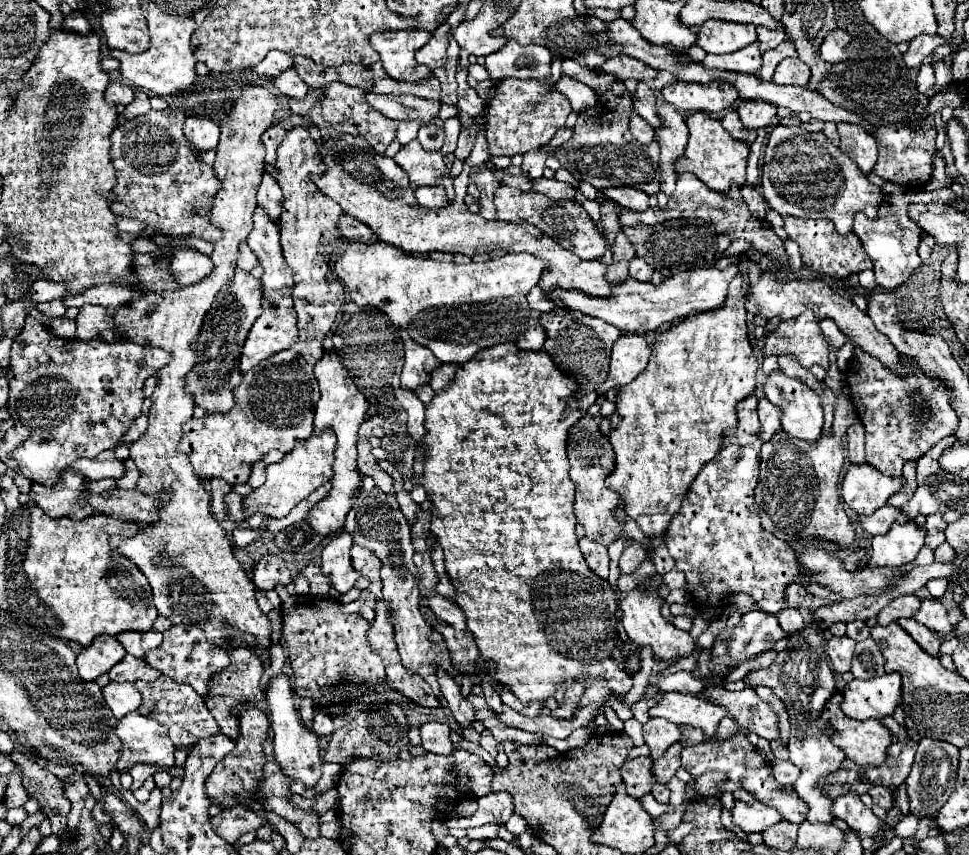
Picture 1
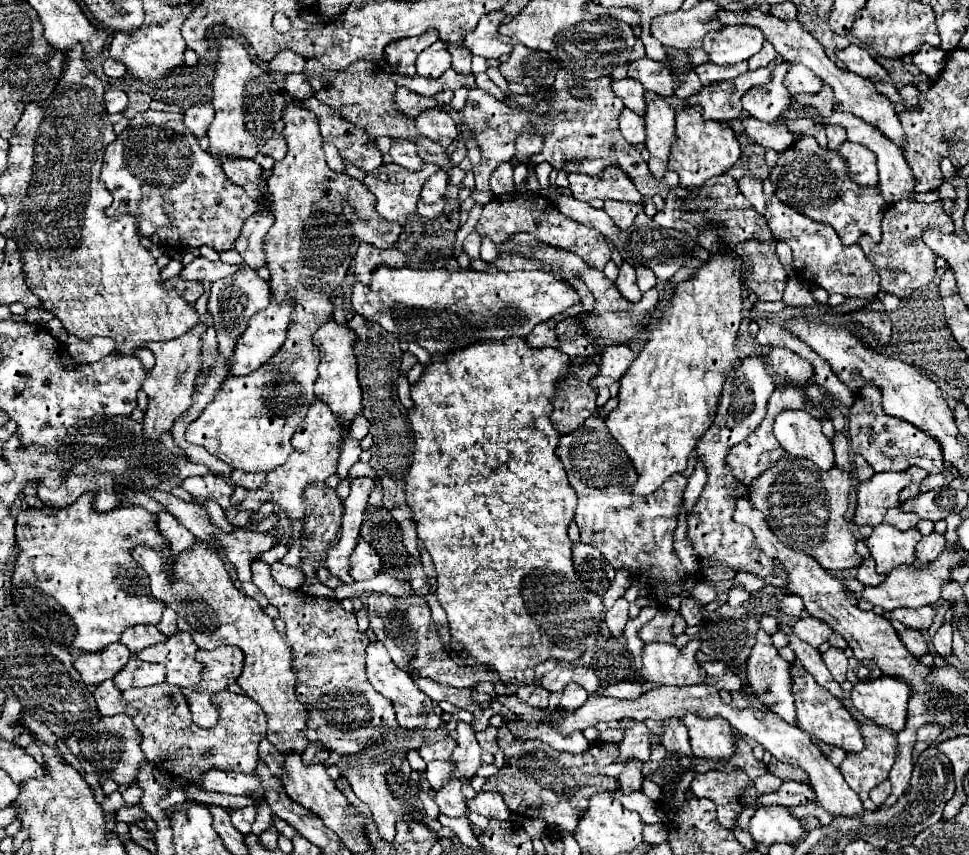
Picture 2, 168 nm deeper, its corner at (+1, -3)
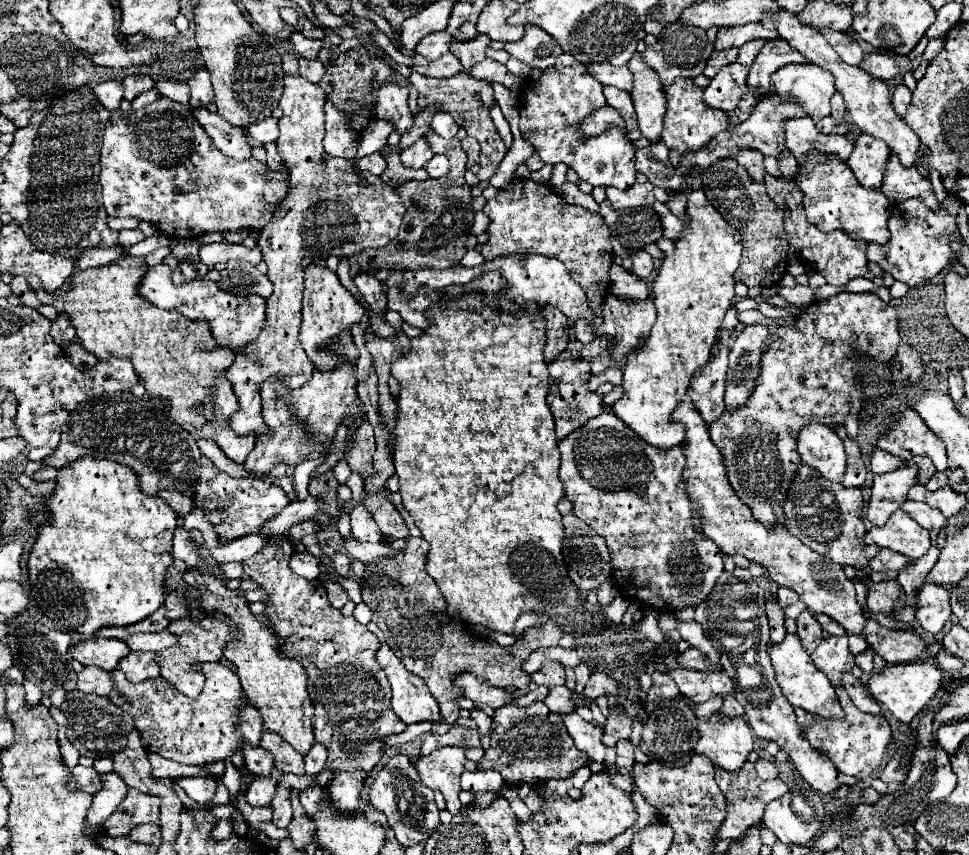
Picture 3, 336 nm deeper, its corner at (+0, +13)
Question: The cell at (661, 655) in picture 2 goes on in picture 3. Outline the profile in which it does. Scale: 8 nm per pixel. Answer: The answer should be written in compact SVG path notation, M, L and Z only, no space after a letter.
M677 668L669 670L669 676L679 686L681 696L689 698L695 704L703 704L713 696L725 698L729 694L735 694L735 684L723 670L693 672L687 668Z

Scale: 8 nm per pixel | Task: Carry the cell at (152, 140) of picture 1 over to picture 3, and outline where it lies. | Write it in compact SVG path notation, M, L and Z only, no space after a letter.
M161 98L141 110L113 112L105 124L105 136L101 146L101 176L103 208L109 216L133 216L137 220L151 222L159 232L171 238L197 238L207 232L229 230L253 230L271 222L283 200L271 204L265 200L265 180L287 182L285 174L273 172L267 162L233 160L223 156L213 140L205 134L201 124L189 112L189 106Z

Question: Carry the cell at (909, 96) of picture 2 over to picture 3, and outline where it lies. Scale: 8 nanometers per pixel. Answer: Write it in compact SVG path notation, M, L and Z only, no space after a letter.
M899 84L895 88L895 92L893 92L893 98L891 98L891 104L893 104L897 116L905 118L907 108L909 108L909 102L911 102L911 90L905 84Z

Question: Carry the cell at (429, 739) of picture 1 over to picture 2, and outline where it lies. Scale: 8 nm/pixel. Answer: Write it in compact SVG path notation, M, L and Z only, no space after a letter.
M448 736L444 740L438 742L424 742L420 746L420 756L424 758L424 762L432 762L432 760L448 760L452 756L456 748L456 742Z

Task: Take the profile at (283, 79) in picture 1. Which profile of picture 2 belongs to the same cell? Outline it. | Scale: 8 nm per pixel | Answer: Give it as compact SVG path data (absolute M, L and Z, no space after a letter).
M288 74L286 76L286 94L292 100L308 100L312 96L312 88L304 74Z

